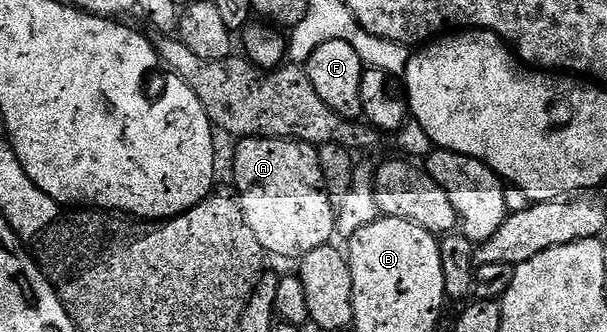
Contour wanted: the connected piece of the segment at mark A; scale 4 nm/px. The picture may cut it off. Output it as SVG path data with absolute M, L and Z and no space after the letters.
M239 139L236 145L236 196L263 253L298 262L312 250L327 247L336 236L336 208L322 180L319 149L293 139Z

